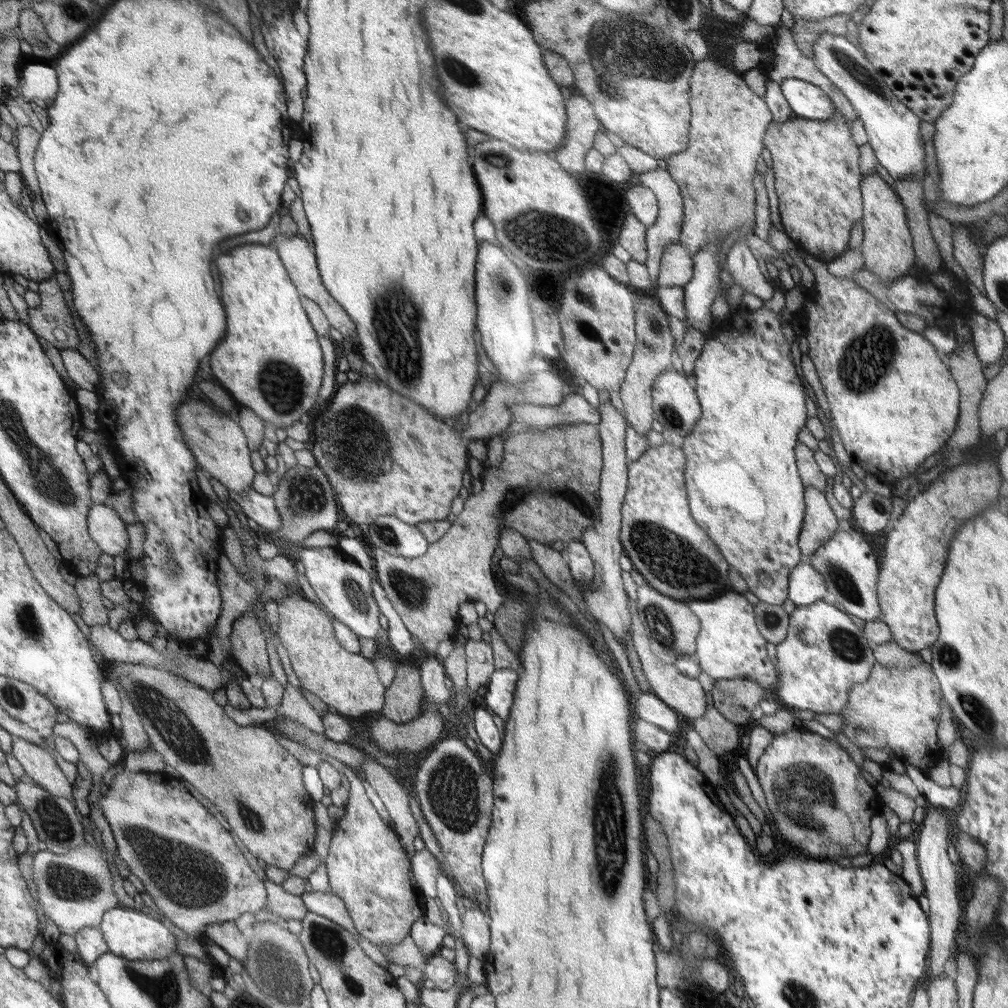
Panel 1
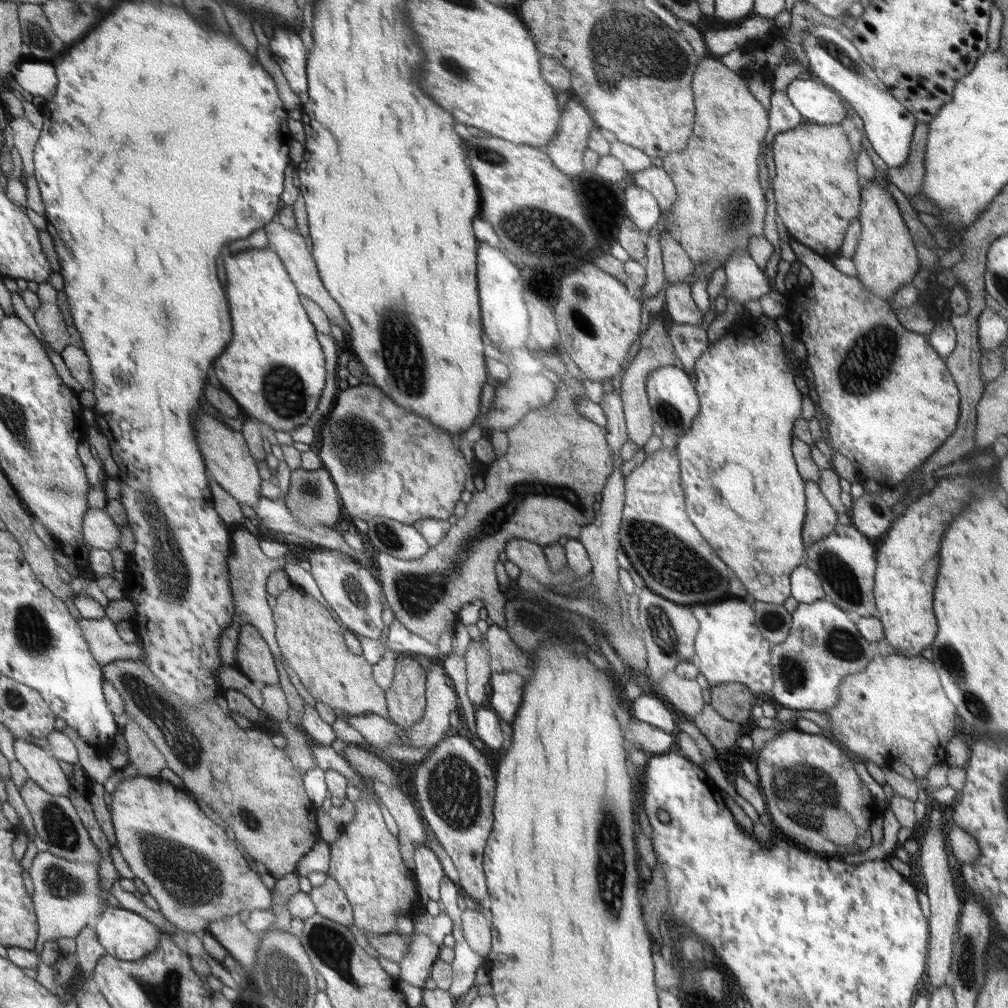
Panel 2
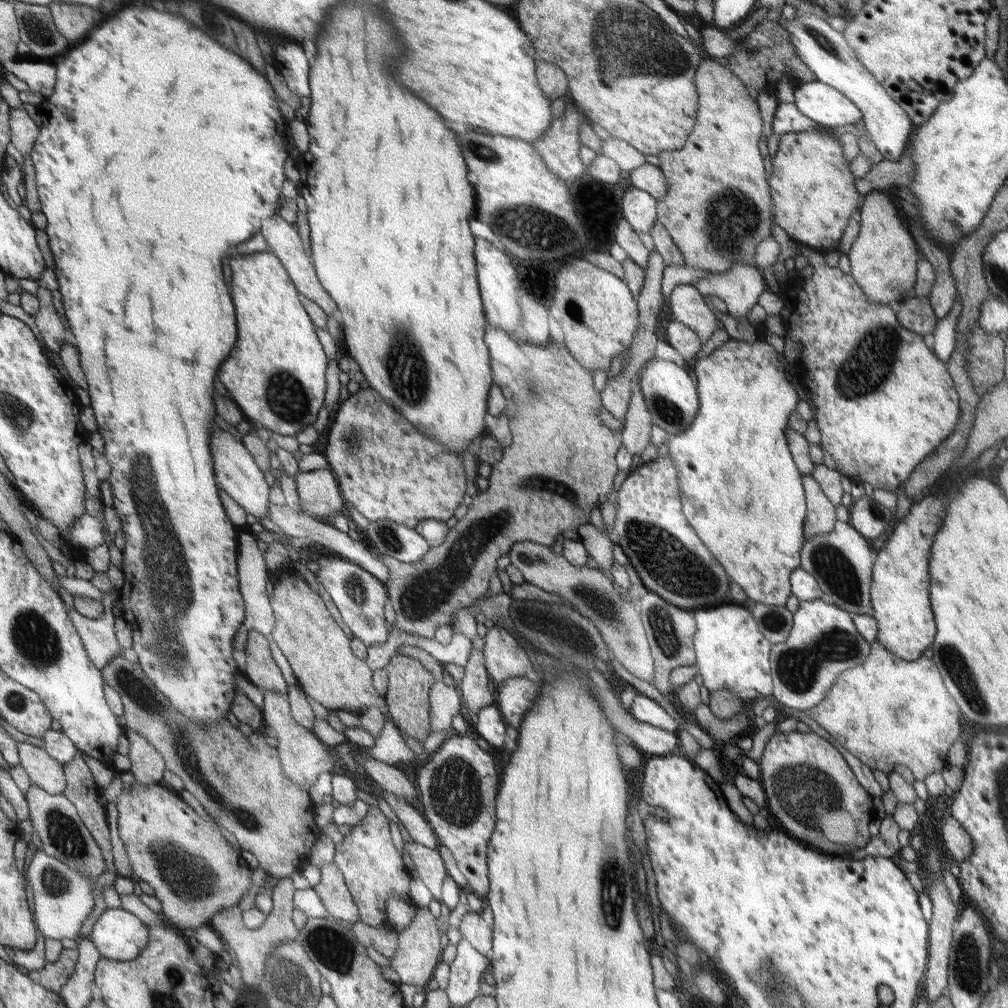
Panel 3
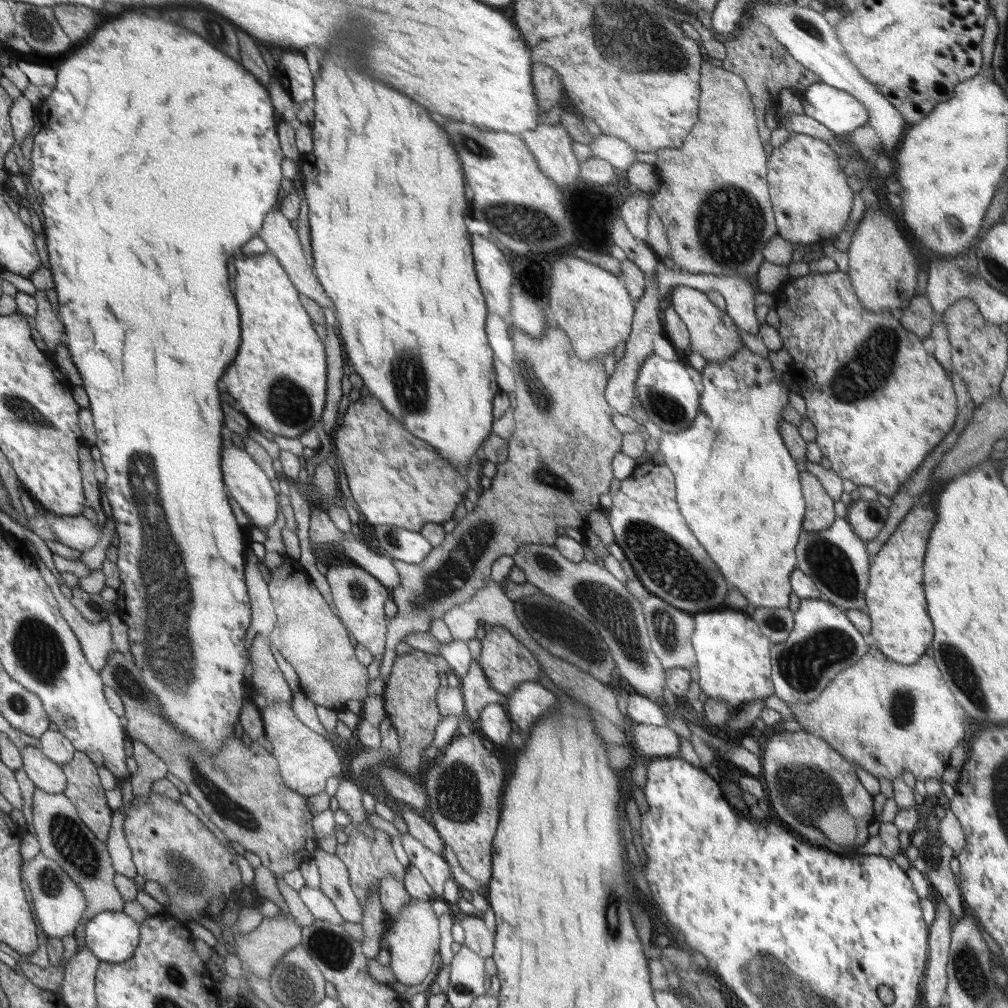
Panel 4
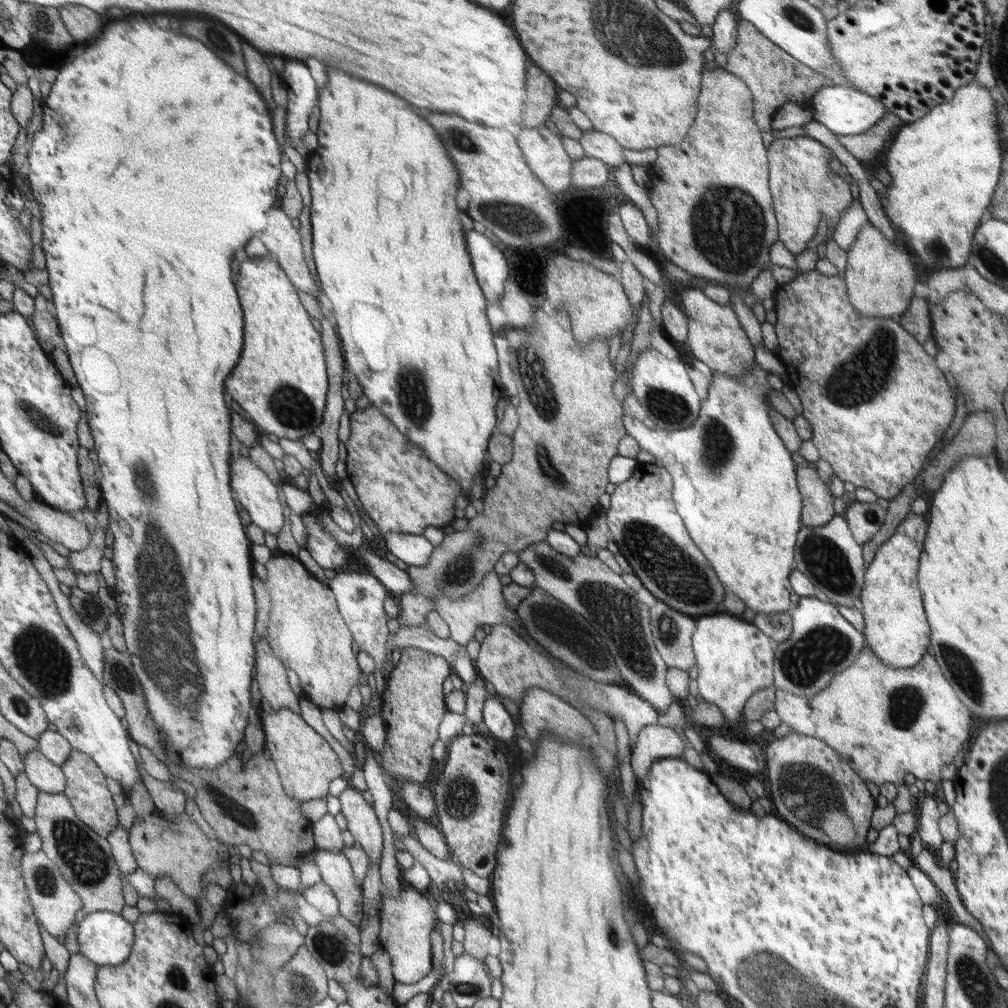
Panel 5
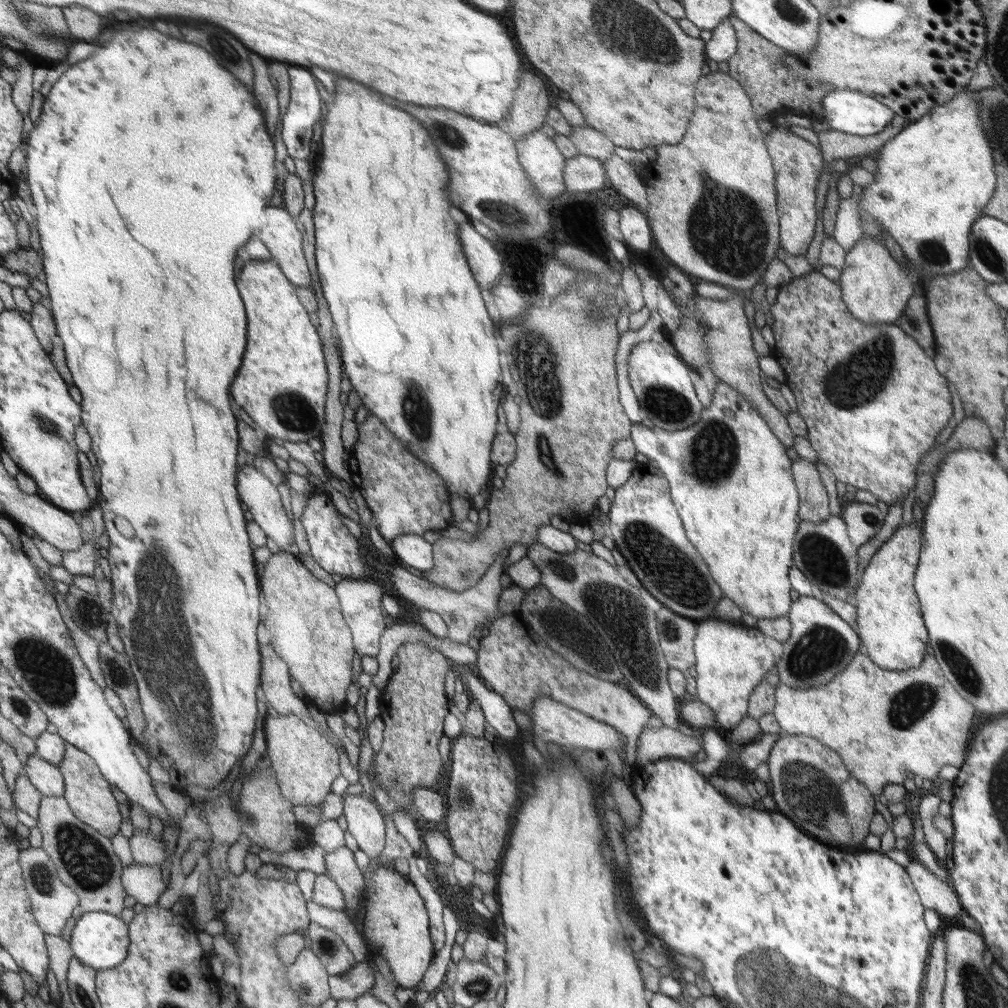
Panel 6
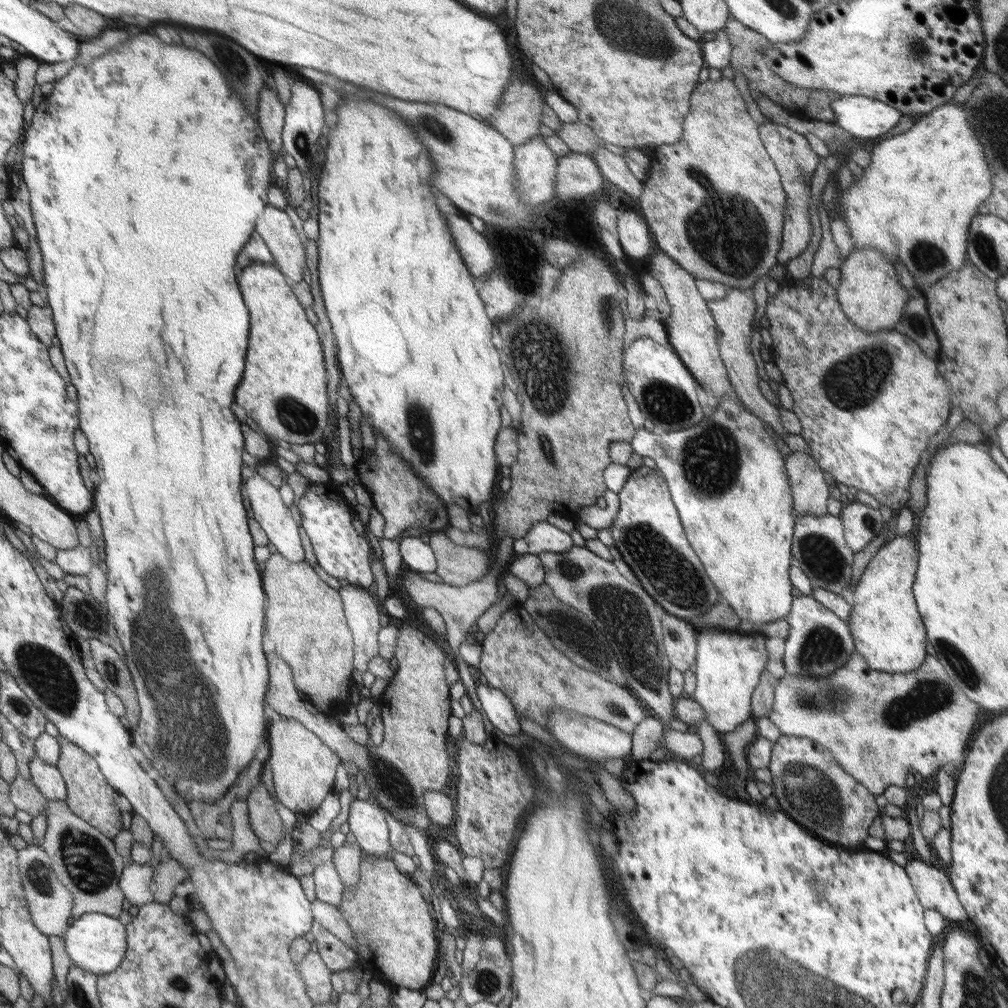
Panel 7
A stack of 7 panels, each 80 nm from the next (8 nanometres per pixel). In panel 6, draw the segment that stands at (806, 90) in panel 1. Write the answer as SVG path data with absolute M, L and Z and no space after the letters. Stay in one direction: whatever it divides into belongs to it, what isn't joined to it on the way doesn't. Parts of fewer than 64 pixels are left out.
M833 89L821 97L822 116L819 120L825 123L831 130L844 132L857 136L869 136L877 134L889 122L894 115L888 105L881 104L873 97L865 96L864 93L847 89Z

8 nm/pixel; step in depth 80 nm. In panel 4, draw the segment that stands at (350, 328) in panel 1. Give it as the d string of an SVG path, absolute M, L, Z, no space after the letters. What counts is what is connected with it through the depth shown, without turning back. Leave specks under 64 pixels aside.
M274 209L264 216L264 222L262 227L257 233L259 237L269 250L269 253L276 257L281 265L284 265L284 271L289 275L289 280L293 281L296 289L316 302L321 308L333 307L332 300L329 300L324 288L320 285L316 279L315 271L310 265L308 258L303 258L304 250L301 250L300 240L297 240L297 234L295 230L289 226L289 220L287 217L279 214L279 209Z

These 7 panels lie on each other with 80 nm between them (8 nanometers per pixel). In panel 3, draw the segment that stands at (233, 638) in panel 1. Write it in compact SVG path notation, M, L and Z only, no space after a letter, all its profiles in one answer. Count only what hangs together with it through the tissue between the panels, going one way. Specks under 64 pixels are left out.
M247 631L245 639L245 668L243 676L255 688L263 691L286 694L285 682L279 674L279 668L271 660L267 640L257 631Z

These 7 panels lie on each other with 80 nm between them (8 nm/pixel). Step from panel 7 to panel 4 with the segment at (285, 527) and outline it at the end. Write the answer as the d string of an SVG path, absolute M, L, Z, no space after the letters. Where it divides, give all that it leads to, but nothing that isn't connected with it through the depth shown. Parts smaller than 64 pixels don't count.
M234 445L223 446L220 450L222 470L224 474L225 488L228 488L229 496L239 504L241 510L248 517L249 526L268 528L277 516L276 494L269 485L269 479L265 477L263 470L257 467L252 456Z

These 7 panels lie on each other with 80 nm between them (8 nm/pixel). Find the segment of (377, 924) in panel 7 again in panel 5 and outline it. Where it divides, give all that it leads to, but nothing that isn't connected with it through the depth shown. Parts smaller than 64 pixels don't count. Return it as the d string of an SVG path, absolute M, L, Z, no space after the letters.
M380 882L380 898L378 940L382 950L389 955L392 977L401 984L419 982L431 970L429 936L431 936L433 926L435 926L435 914L433 914L427 899L423 898L423 895L419 896L404 882L400 884L396 896L392 895L390 890Z

